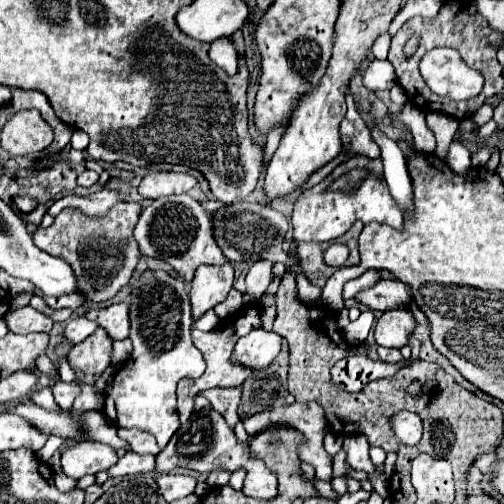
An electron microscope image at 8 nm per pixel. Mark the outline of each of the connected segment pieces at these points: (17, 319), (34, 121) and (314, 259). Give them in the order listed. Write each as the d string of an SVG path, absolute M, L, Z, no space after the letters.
M29 305L14 311L9 310L4 318L9 331L16 334L49 333L54 325L51 318L41 312L37 312Z
M15 112L1 132L1 148L13 156L41 152L51 144L51 126L39 112Z
M299 242L297 254L303 266L303 272L309 280L327 280L337 268L331 268L323 262L323 252L329 248L327 242Z

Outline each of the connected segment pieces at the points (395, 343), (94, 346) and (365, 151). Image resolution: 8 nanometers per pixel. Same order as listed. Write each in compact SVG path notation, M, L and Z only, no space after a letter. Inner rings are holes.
M399 306L395 310L387 310L375 322L375 342L385 348L403 348L409 342L417 322L413 312L407 306Z
M97 328L93 336L83 340L81 344L75 344L69 350L67 362L75 370L75 374L81 382L85 382L85 384L95 384L97 382L97 378L109 366L111 344L113 342L105 334L105 330Z
M351 90L345 92L347 96L347 114L341 122L341 144L347 154L361 154L367 158L379 158L379 148L371 138L369 128L365 126L363 118L355 108L355 100Z

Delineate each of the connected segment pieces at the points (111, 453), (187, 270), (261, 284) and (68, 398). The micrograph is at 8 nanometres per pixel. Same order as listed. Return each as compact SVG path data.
M79 442L61 456L61 468L65 476L79 480L85 474L97 474L99 470L107 470L117 462L117 454L111 446L101 442Z
M189 194L163 196L163 198L153 200L151 206L141 212L139 224L135 228L135 240L137 240L143 256L165 260L187 280L193 276L193 272L201 264L221 266L227 262L227 258L223 256L223 252L219 250L217 244L203 244L203 240L213 242L211 214L207 214L201 208L201 204L195 198L191 198Z
M259 260L255 262L249 272L247 272L247 294L251 296L263 296L267 286L269 286L269 274L271 274L271 268L273 268L273 262L269 260Z
M57 382L53 386L53 396L55 396L55 402L61 410L71 410L71 404L75 400L75 396L79 394L79 386L77 384L65 384L65 382Z

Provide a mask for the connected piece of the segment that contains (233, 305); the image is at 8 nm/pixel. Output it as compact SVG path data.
M233 288L233 290L229 292L227 300L215 306L215 314L217 314L221 320L225 320L229 314L235 314L237 310L241 310L241 306L243 306L243 294Z

